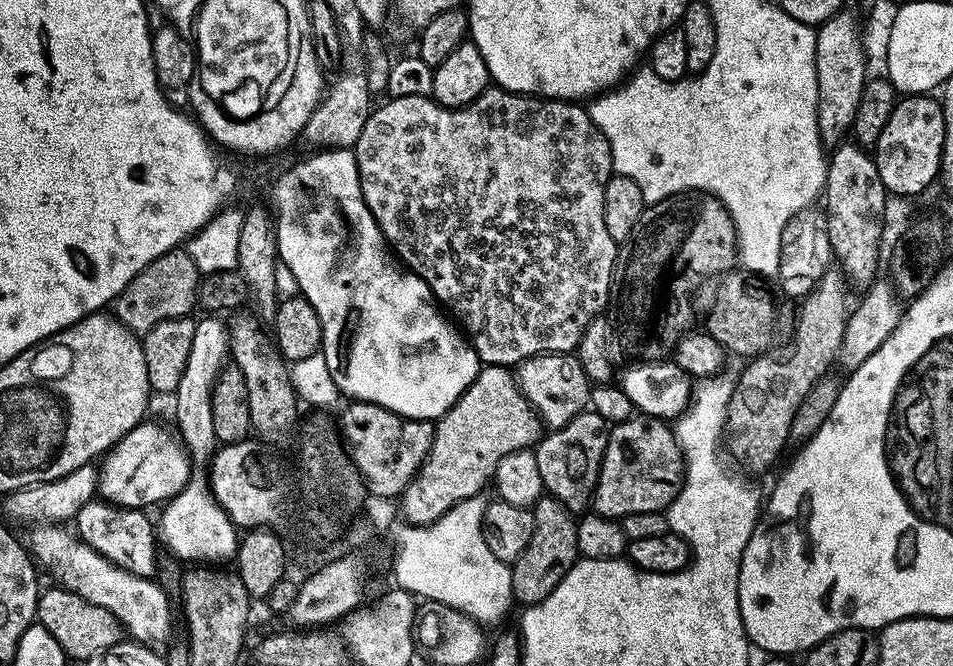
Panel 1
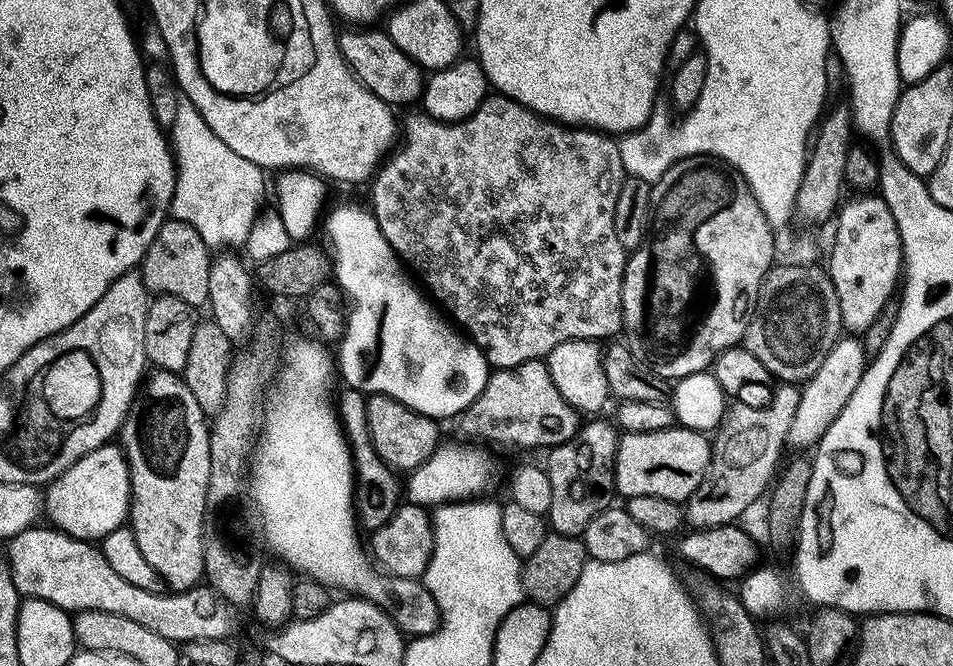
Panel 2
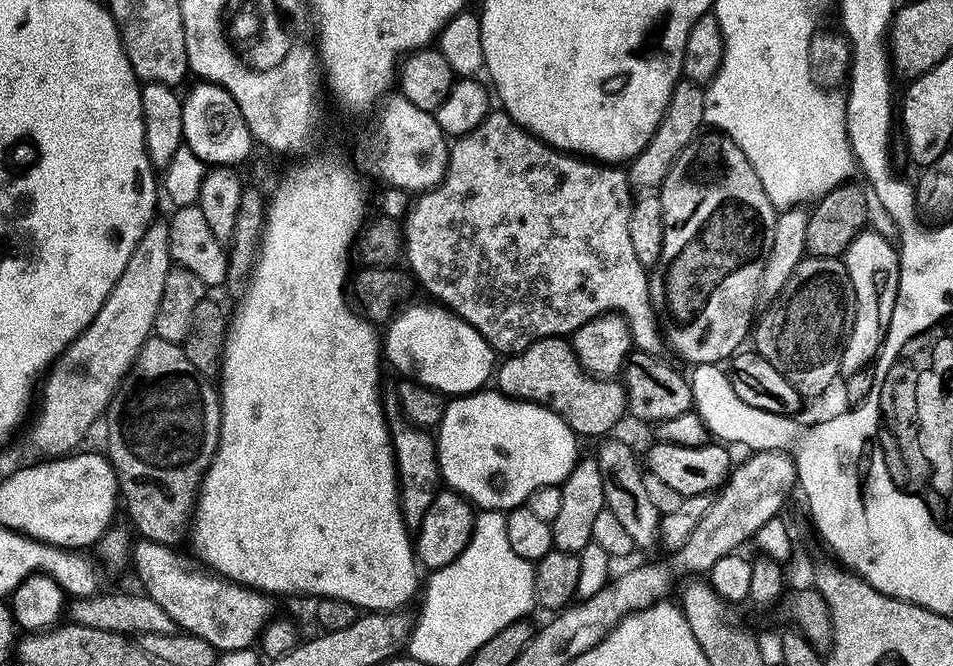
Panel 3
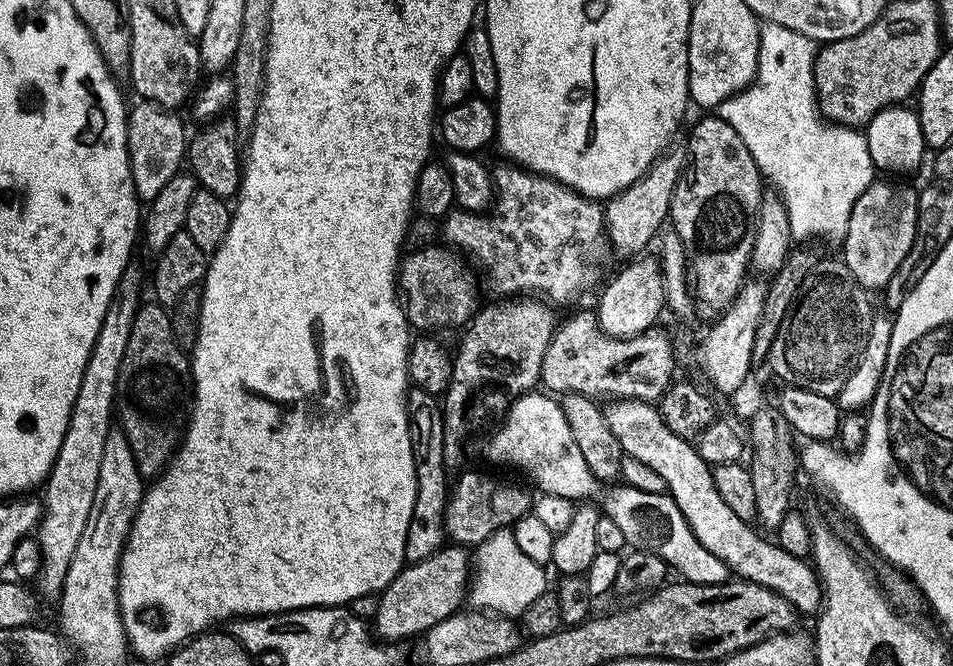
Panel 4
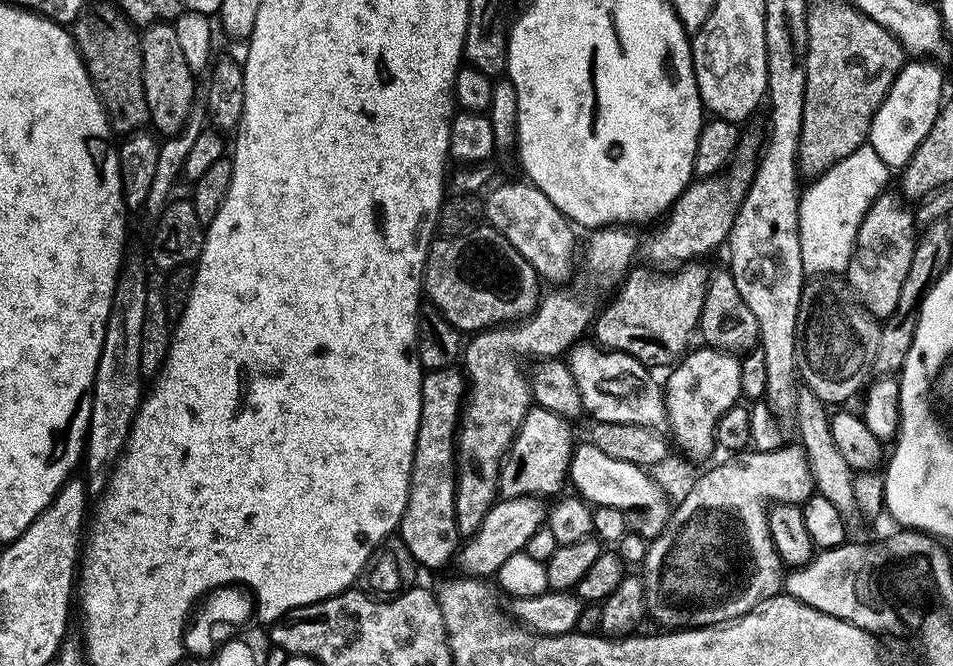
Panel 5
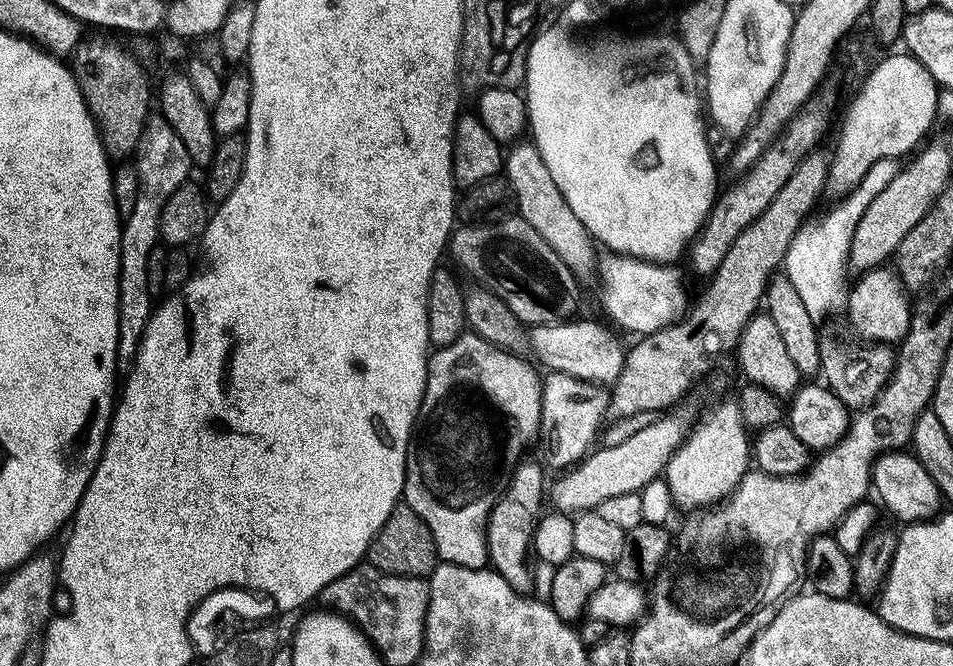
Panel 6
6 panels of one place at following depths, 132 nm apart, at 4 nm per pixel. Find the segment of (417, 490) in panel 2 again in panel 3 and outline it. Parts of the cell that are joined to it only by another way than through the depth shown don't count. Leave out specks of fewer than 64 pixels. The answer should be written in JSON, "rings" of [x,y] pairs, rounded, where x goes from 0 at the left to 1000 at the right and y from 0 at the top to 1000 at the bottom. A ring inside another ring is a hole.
{"rings":[[[524,586],[512,587],[475,595],[465,608],[460,647],[455,655],[458,686],[462,701],[462,719],[473,737],[486,745],[501,764],[532,772],[538,763],[553,758],[560,736],[592,725],[607,689],[605,656],[600,652],[592,656],[592,629],[581,616],[560,607],[556,601],[538,601]]]}

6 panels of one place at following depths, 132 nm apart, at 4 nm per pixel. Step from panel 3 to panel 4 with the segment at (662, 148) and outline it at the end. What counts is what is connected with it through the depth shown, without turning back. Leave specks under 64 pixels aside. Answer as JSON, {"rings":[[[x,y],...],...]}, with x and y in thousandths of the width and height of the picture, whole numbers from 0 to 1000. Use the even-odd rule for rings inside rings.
{"rings":[[[708,225],[702,227],[684,248],[684,254],[673,270],[637,302],[636,360],[642,365],[642,372],[648,383],[659,384],[655,387],[666,386],[677,377],[675,372],[683,360],[685,365],[689,359],[705,317],[705,293],[709,290],[709,276],[718,255],[718,242],[719,236],[715,230],[712,234]]]}

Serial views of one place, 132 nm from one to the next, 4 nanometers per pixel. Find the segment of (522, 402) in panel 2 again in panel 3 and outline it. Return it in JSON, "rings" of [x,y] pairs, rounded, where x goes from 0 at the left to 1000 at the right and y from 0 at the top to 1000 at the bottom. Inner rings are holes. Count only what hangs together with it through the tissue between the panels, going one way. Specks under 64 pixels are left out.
{"rings":[[[593,506],[561,511],[551,529],[534,533],[518,559],[518,577],[538,601],[556,601],[581,616],[601,650],[633,656],[658,620],[657,584],[652,572],[626,568],[604,542],[599,515]]]}

